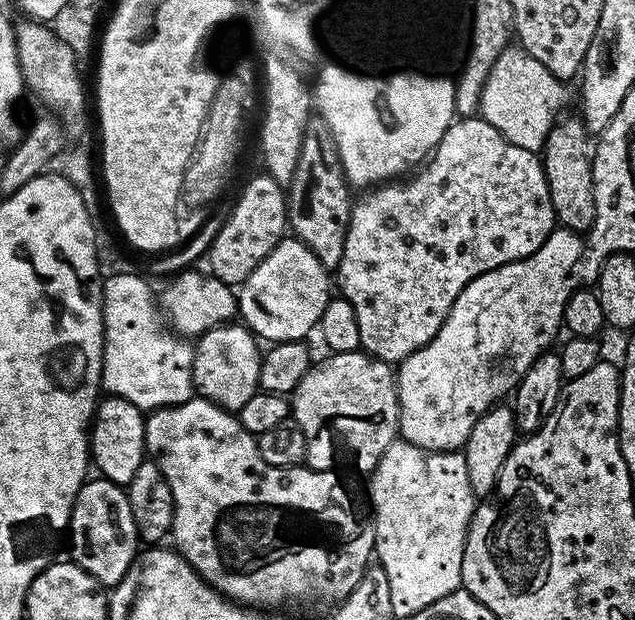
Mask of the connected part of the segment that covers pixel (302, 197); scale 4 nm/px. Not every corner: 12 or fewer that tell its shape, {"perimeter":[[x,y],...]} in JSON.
{"perimeter":[[310,117],[287,187],[292,237],[336,271],[351,209],[327,124]]}

